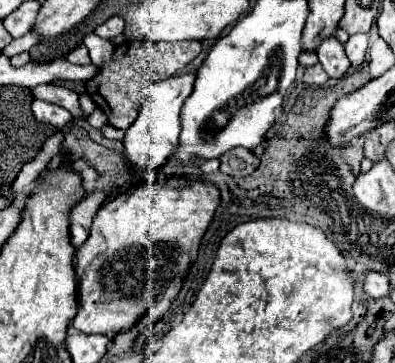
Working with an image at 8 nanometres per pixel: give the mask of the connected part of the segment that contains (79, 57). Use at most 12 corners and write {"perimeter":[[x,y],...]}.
{"perimeter":[[85,45],[65,55],[69,63],[89,65],[91,57]]}

